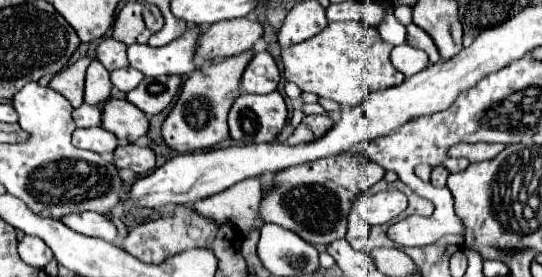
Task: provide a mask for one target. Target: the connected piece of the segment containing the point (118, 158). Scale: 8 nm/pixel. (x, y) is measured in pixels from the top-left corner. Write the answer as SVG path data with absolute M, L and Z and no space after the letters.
M127 143L115 149L113 163L117 169L131 169L137 175L145 175L155 169L155 153L149 147Z

